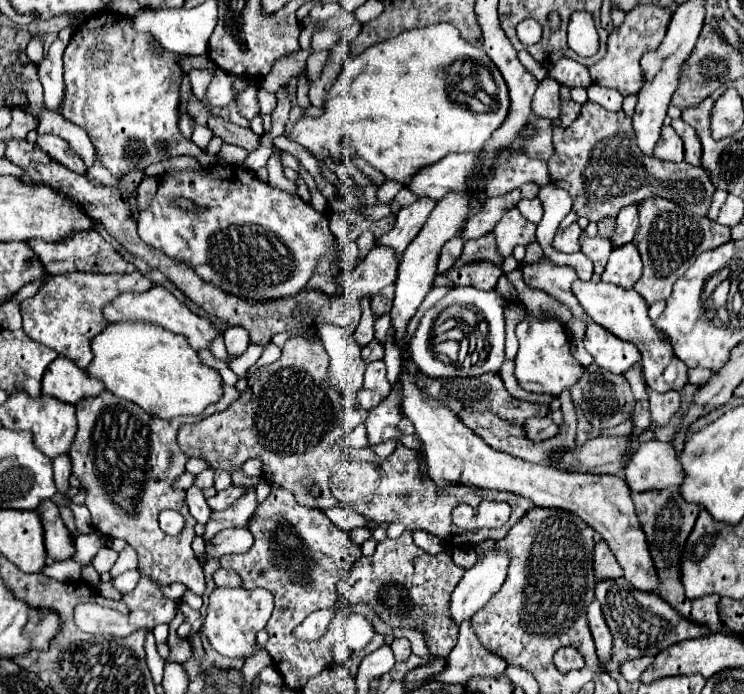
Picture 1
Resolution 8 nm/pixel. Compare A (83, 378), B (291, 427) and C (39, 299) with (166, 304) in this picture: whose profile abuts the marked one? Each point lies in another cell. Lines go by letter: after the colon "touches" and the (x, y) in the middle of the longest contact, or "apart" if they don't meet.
A: apart
B: apart
C: touches (119, 295)

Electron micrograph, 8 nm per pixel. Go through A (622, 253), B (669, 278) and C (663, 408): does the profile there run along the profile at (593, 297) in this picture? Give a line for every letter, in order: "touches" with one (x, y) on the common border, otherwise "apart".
A: touches (616, 284)
B: touches (641, 295)
C: touches (664, 389)

